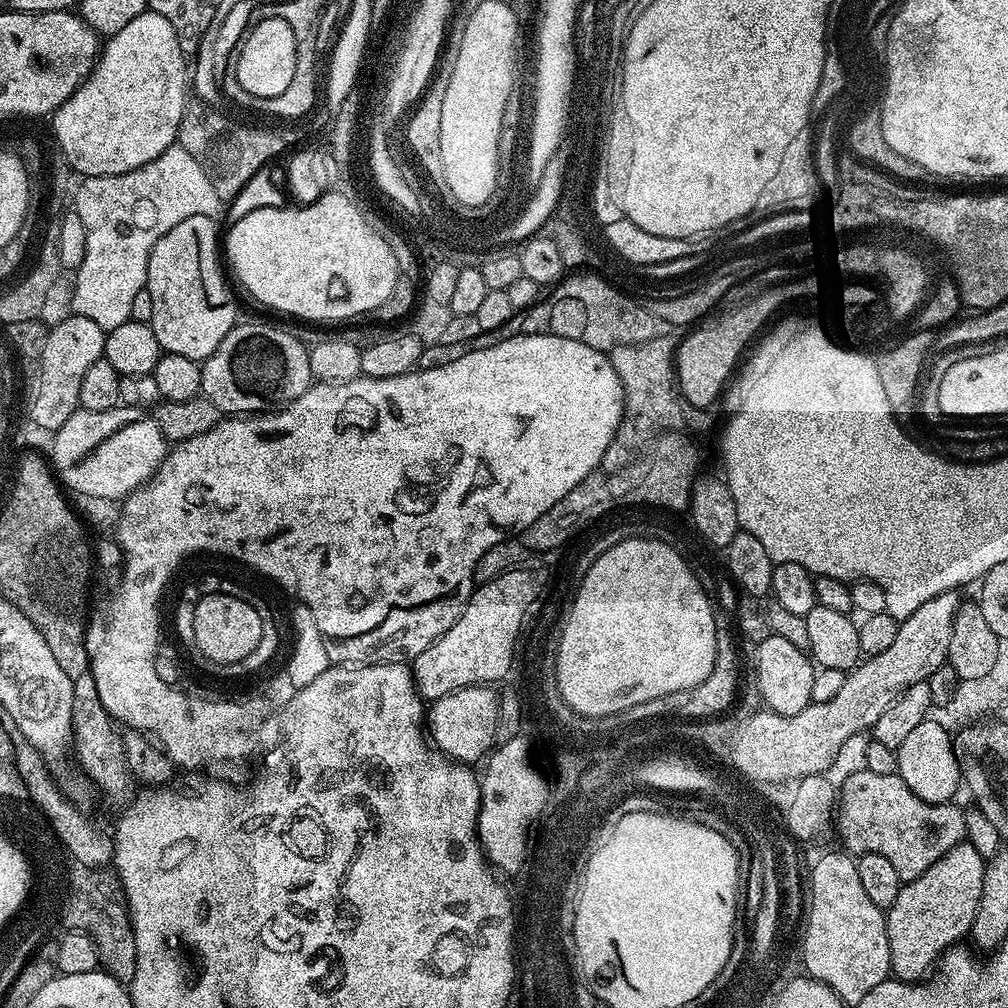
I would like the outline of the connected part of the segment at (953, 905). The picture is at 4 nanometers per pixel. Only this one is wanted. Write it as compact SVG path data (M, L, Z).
M970 843L954 846L926 874L901 883L894 906L886 909L890 942L891 975L905 982L920 982L949 948L969 935L982 898L982 878L986 857Z

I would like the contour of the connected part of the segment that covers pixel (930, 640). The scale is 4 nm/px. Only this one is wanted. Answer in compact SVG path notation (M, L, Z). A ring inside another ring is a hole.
M956 590L947 592L946 594L938 594L938 598L930 598L930 602L922 602L922 606L920 606L918 610L914 610L910 614L910 618L900 620L894 642L891 643L886 650L882 651L882 653L861 659L860 663L845 675L844 681L842 682L842 690L838 690L838 694L834 694L834 698L830 698L830 702L818 702L817 704L811 703L806 706L806 710L798 710L798 714L794 714L793 716L776 716L775 720L773 720L773 718L767 718L766 716L756 716L756 720L752 720L752 724L748 724L748 730L739 735L738 742L735 745L735 765L738 766L738 770L742 770L743 773L749 773L752 776L763 777L763 780L780 780L780 777L789 776L798 776L800 779L803 779L806 775L827 773L830 762L834 762L834 758L838 754L838 750L842 750L842 746L845 742L850 738L854 738L855 736L867 733L871 730L871 728L878 722L878 718L882 718L882 714L886 711L886 706L890 706L894 703L910 686L914 686L923 680L929 680L929 678L934 674L934 670L938 670L945 664L948 658L948 651L950 650L950 638L954 634L954 618L958 614L958 610L962 603L962 597L960 597L960 595L961 593ZM775 724L776 734L771 730L772 726Z

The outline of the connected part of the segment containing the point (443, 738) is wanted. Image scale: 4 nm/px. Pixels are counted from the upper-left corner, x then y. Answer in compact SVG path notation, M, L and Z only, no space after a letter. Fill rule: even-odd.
M495 687L463 688L446 698L431 701L426 720L430 725L430 740L444 755L462 764L475 765L475 760L483 761L493 751L498 737L498 710L500 701Z

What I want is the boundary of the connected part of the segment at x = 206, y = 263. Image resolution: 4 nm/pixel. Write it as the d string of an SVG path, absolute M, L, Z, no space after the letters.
M191 216L182 222L178 222L178 226L174 226L174 230L170 230L162 238L158 238L156 245L152 247L152 253L148 259L148 283L146 290L150 294L150 302L154 302L154 314L150 321L154 330L154 338L158 338L161 349L170 354L182 354L182 358L190 358L197 362L203 362L210 354L214 354L214 350L218 350L218 342L222 342L222 338L226 338L226 334L230 334L230 330L235 328L238 323L236 317L236 304L232 301L232 296L228 293L228 288L224 285L224 272L220 269L220 260L222 264L222 248L216 245L216 223L217 221L210 216Z

